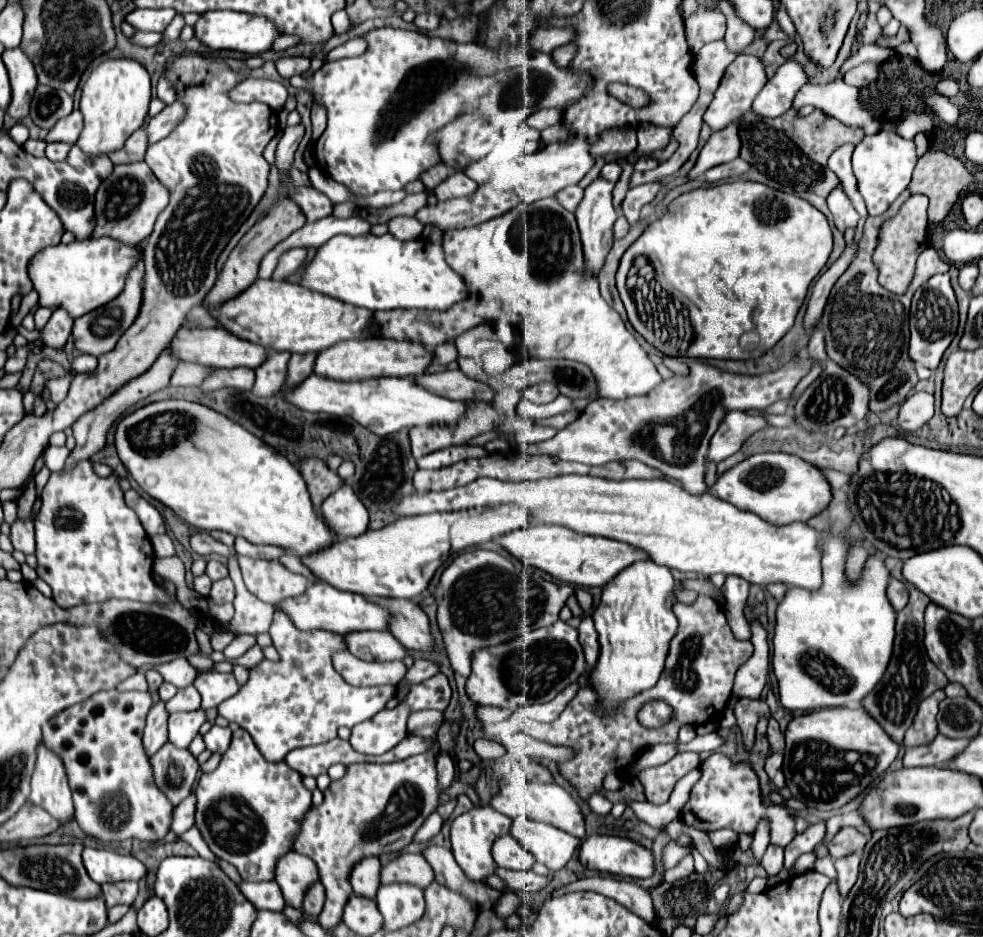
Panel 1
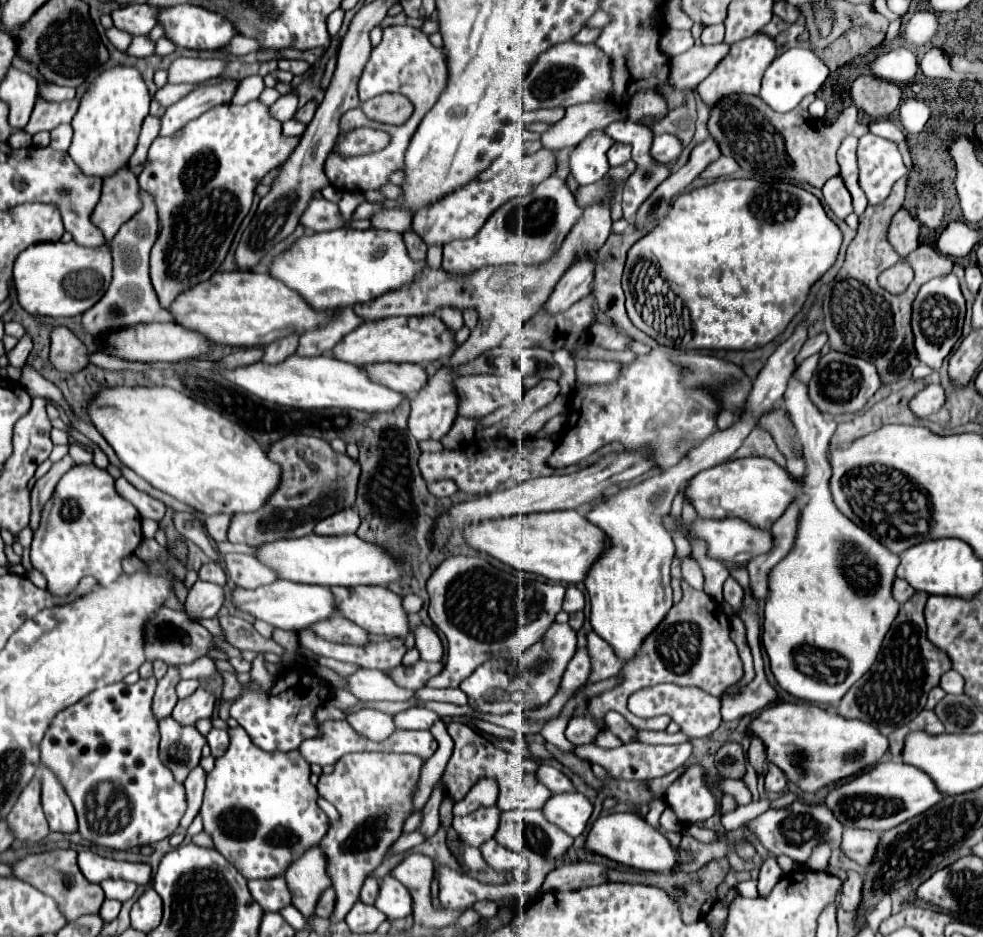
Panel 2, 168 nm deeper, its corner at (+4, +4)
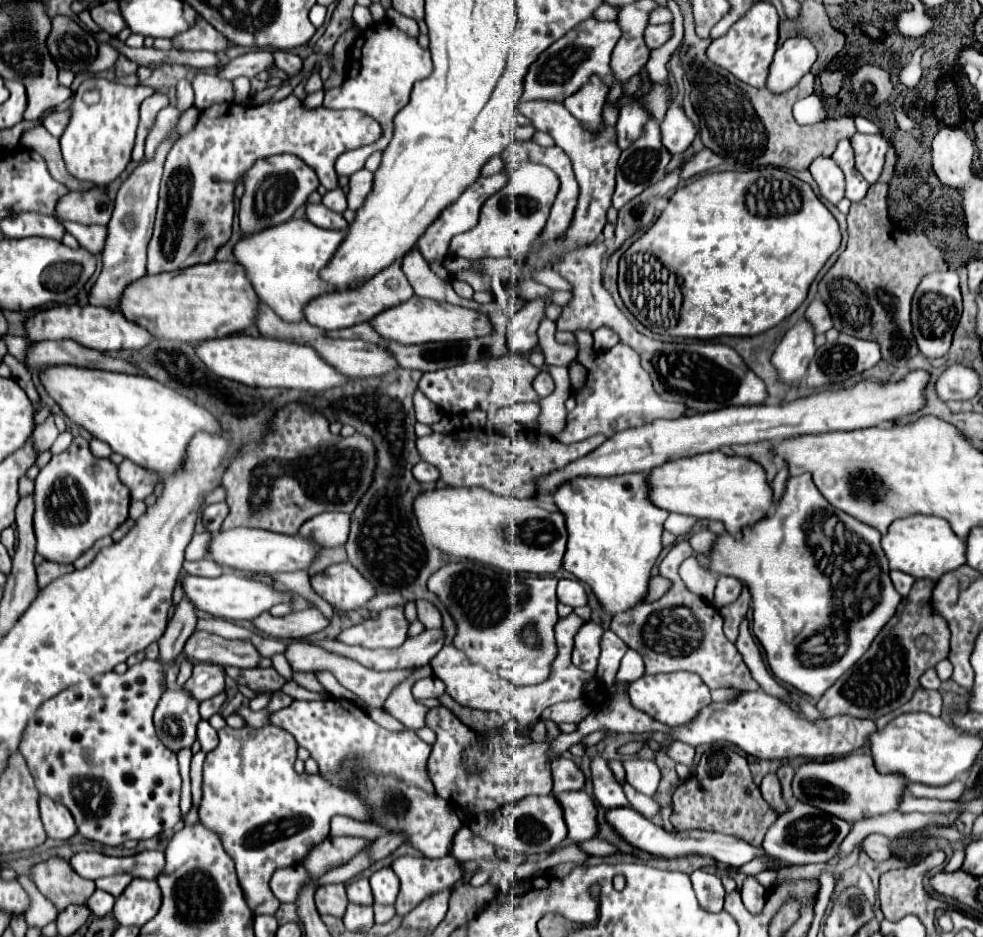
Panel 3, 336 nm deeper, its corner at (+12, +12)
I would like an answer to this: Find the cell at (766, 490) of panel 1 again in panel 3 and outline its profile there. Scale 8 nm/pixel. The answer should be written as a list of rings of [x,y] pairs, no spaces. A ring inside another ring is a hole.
[[[719,450],[661,464],[647,474],[647,484],[651,502],[657,508],[693,518],[721,520],[729,534],[737,538],[741,536],[743,526],[761,520],[773,506],[773,492],[767,484],[765,470],[749,458],[725,456]]]

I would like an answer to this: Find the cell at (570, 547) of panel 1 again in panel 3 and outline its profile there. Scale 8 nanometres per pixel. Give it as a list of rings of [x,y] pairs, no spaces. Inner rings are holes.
[[[445,486],[417,496],[413,514],[417,516],[417,524],[421,524],[421,532],[425,532],[425,540],[449,556],[537,576],[555,574],[563,564],[567,528],[563,514],[551,498],[517,500],[489,494],[483,488]]]

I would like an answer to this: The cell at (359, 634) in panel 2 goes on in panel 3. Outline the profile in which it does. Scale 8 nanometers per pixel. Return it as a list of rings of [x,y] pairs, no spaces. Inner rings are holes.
[[[307,608],[301,612],[291,612],[283,618],[263,612],[261,616],[257,616],[257,620],[251,620],[251,624],[265,636],[287,640],[287,638],[303,638],[307,634],[315,634],[325,626],[329,626],[329,620],[321,614],[321,610]]]

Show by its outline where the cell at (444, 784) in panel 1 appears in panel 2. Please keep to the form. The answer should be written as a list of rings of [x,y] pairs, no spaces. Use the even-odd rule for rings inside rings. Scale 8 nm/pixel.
[[[439,780],[435,786],[433,786],[433,792],[431,792],[431,796],[429,796],[429,800],[427,800],[427,804],[425,804],[425,808],[423,808],[423,822],[421,822],[421,832],[429,838],[429,836],[433,836],[435,832],[437,832],[437,828],[439,828],[439,806],[441,806],[441,802],[443,802],[443,798],[445,798],[445,784],[443,784],[443,780]]]

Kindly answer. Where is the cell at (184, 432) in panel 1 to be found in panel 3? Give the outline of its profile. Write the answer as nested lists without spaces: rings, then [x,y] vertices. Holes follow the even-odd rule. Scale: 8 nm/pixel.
[[[63,364],[43,368],[39,372],[39,380],[71,422],[85,428],[97,440],[107,442],[113,452],[119,452],[135,464],[165,476],[173,474],[181,466],[185,448],[195,432],[221,430],[209,410],[193,404],[193,400],[173,392],[149,376],[117,374]]]

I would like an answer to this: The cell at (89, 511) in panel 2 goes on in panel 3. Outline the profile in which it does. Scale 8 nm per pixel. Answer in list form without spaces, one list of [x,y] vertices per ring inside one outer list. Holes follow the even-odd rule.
[[[75,436],[71,446],[53,456],[35,478],[33,528],[37,552],[45,560],[73,564],[99,538],[111,536],[111,532],[125,522],[129,498],[129,488],[125,488],[117,476],[117,464],[109,458],[95,458],[89,450],[89,442]]]

